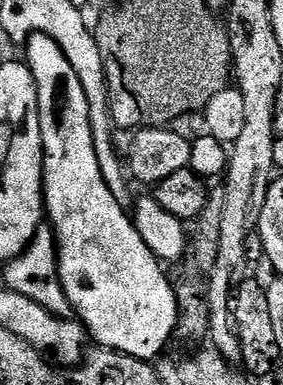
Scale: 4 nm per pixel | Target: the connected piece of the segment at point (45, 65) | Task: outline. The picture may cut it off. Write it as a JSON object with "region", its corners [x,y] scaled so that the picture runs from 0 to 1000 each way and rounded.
{"region":[[[152,83],[113,86],[85,125],[85,164],[134,226],[155,551],[205,621],[205,709],[258,808],[336,896],[396,904],[484,935],[555,938],[583,917],[572,912],[601,873],[608,883],[629,847],[629,787],[590,699],[537,660],[537,649],[523,649],[449,543],[367,473],[332,387],[311,244],[297,244],[297,223],[283,223],[283,203],[269,182],[254,182],[254,161],[240,161],[219,122]]]}

